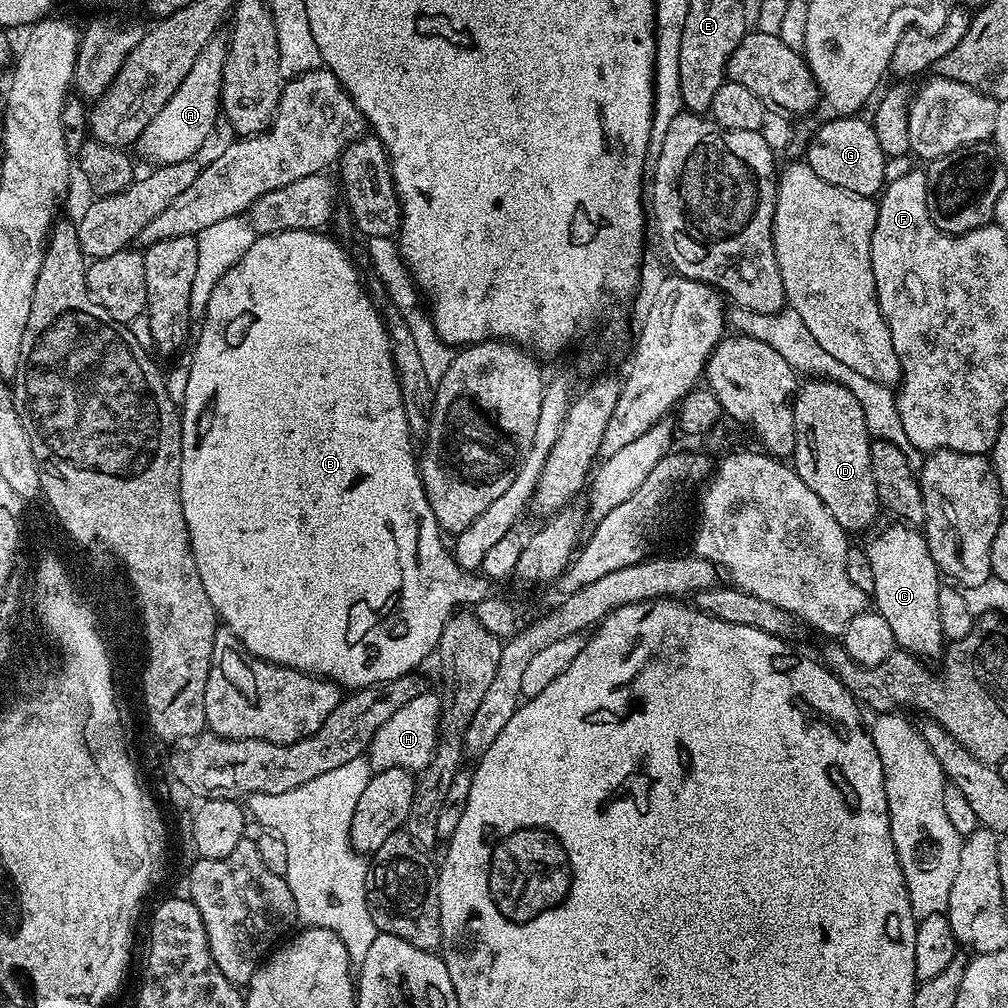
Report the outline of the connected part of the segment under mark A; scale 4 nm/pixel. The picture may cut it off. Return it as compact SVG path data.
M213 38L204 47L202 54L194 58L194 66L190 66L190 74L182 78L178 90L154 118L150 118L150 126L142 130L142 134L136 140L135 151L140 151L144 160L149 160L149 165L159 166L173 164L183 160L191 160L197 154L196 151L208 140L208 135L216 128L216 119L222 116L220 106L220 79L224 73L224 63L228 45L223 39Z

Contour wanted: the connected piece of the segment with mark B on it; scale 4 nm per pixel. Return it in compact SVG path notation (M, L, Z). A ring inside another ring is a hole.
M282 230L282 231L281 231L281 232L279 232L279 233L278 233L278 234L266 234L266 235L265 235L265 236L261 236L261 235L257 235L257 238L256 238L256 240L255 240L255 241L254 241L254 242L253 242L253 243L252 243L252 245L251 245L251 246L250 246L250 250L246 250L246 254L242 254L242 258L241 258L241 259L240 259L240 261L239 261L239 262L238 262L238 263L237 263L237 264L236 264L236 265L234 265L234 267L232 267L232 268L231 268L231 269L230 269L230 270L226 270L226 274L222 274L222 278L221 278L221 279L220 279L220 281L219 281L219 282L218 282L218 286L214 286L214 294L210 294L210 302L209 302L209 303L208 303L208 305L207 305L207 306L206 306L206 310L205 310L205 311L204 311L204 315L203 315L203 320L202 320L202 323L204 323L204 325L202 325L202 326L201 326L201 328L200 328L200 337L198 337L198 338L197 338L197 340L196 340L196 349L194 349L194 350L193 350L193 352L192 352L192 364L191 364L191 363L189 363L189 364L188 364L188 365L187 365L187 370L188 370L188 377L187 377L187 378L186 378L186 394L185 394L185 395L184 395L184 399L183 399L183 401L182 401L182 407L181 407L181 408L180 408L180 409L179 409L179 414L180 414L180 437L181 437L181 438L182 438L182 470L181 470L181 471L180 471L180 501L181 501L181 502L182 502L182 514L186 514L186 526L187 526L187 527L188 527L188 533L189 533L189 534L190 534L190 542L191 542L191 543L192 543L192 553L193 553L193 554L194 554L194 562L195 562L195 563L196 563L196 565L197 565L197 566L198 566L198 578L202 578L202 586L203 586L203 587L204 587L204 589L205 589L205 590L206 590L206 598L210 598L210 606L214 606L214 610L215 610L215 611L216 611L216 615L217 615L217 617L219 617L219 619L220 619L220 620L221 620L221 621L222 621L222 624L223 624L223 627L225 627L225 628L228 628L228 629L229 629L229 630L231 630L231 632L232 632L232 633L234 633L234 634L235 634L235 636L237 636L237 637L238 637L238 639L240 639L240 643L241 643L241 645L242 645L242 648L243 648L243 651L245 651L245 652L247 652L247 653L249 653L249 654L251 654L251 655L253 655L253 656L257 656L257 657L258 657L258 659L260 659L260 660L268 660L268 661L270 661L270 662L271 662L271 664L278 664L278 665L280 665L280 667L281 667L281 668L293 668L293 669L294 669L294 670L298 670L298 671L299 671L299 672L305 672L305 673L306 673L306 675L308 675L308 676L314 676L314 677L317 677L317 678L319 678L319 679L322 679L322 680L332 680L332 681L334 681L334 683L336 683L336 684L338 684L338 685L340 685L340 687L341 687L341 689L344 689L344 690L359 690L359 689L361 689L361 688L369 688L369 687L370 687L370 686L374 686L374 685L375 685L375 684L389 684L389 683L390 683L390 682L391 682L391 680L396 680L396 679L398 679L398 677L399 677L399 676L407 676L407 675L409 675L409 674L412 674L412 673L415 673L415 672L416 672L416 671L417 671L417 669L419 669L419 668L420 668L420 667L421 667L421 665L423 665L423 663L424 663L424 661L425 661L425 660L426 660L426 658L427 658L427 656L428 656L428 655L429 655L429 654L431 654L431 652L432 652L432 651L434 651L434 650L436 650L436 648L437 648L437 647L438 647L438 646L439 646L439 638L440 638L440 637L441 637L441 635L442 635L442 626L444 626L444 625L445 625L445 623L446 623L446 621L447 621L447 620L448 620L448 619L450 619L450 618L451 618L451 617L452 617L452 615L453 615L453 613L455 613L455 612L456 612L456 611L457 611L457 609L459 609L459 608L462 608L462 607L465 607L465 606L466 606L466 604L465 604L465 602L466 602L466 600L465 600L465 598L466 598L466 599L468 599L468 600L469 600L469 602L472 602L472 601L477 601L477 600L481 600L481 599L482 599L482 598L486 598L486 597L488 597L488 596L493 596L493 595L495 595L495 592L496 592L496 586L495 586L495 583L494 583L494 582L493 582L493 581L491 581L491 580L490 580L490 579L489 579L489 578L488 578L488 577L485 577L485 576L483 576L483 575L482 575L482 574L481 574L481 573L478 573L478 572L475 572L475 573L473 573L473 572L467 572L467 571L465 571L465 569L464 569L464 568L462 568L462 567L460 567L460 566L458 566L458 564L457 564L457 562L456 562L456 558L455 558L455 555L453 555L453 553L452 553L452 552L451 552L451 551L450 551L450 548L449 548L449 545L448 545L448 548L447 548L447 546L446 546L446 545L444 545L444 540L445 540L445 537L444 537L444 536L443 536L443 535L442 535L442 533L441 533L441 530L440 530L440 527L439 527L439 526L438 526L438 522L437 522L437 521L436 521L436 519L435 519L435 518L434 518L434 510L430 510L430 502L429 502L429 501L428 501L428 499L427 499L427 498L426 498L426 490L425 490L425 489L424 489L424 487L423 487L423 486L422 486L422 478L421 478L421 477L420 477L420 465L419 465L419 463L418 463L418 452L417 452L417 449L416 449L416 448L415 448L415 447L414 447L414 441L413 441L413 439L412 439L412 435L411 435L411 434L410 434L410 430L409 430L409 429L408 429L408 423L407 423L407 422L406 422L406 410L405 410L405 409L404 409L404 407L403 407L403 406L402 406L402 390L401 390L401 389L400 389L400 387L399 387L399 386L398 386L398 378L397 378L397 377L396 377L396 367L395 367L395 366L394 366L394 362L393 362L393 361L392 361L392 341L391 341L391 340L389 340L389 339L388 339L388 328L387 328L387 327L386 327L386 326L385 326L385 325L384 325L384 317L383 317L383 316L381 316L381 314L380 314L380 311L378 311L378 310L377 310L377 309L376 309L376 308L375 308L375 306L373 306L373 304L372 304L372 297L371 297L371 296L369 296L369 294L368 294L368 290L367 290L367 287L366 287L366 284L365 284L365 281L364 281L364 280L363 280L363 279L362 279L362 280L361 280L361 281L360 281L360 272L359 272L359 270L358 270L358 269L356 269L356 264L355 264L355 262L354 262L354 261L352 261L352 260L351 260L351 258L350 258L350 257L348 257L348 252L347 252L347 250L346 250L346 249L344 249L344 248L343 248L343 246L342 246L342 245L340 245L340 244L339 244L339 242L338 242L338 241L336 241L336 240L331 240L331 238L330 238L330 237L328 237L328 236L323 236L323 235L324 235L324 234L325 234L325 233L324 233L324 232L323 232L323 231L320 231L320 230ZM455 575L456 575L456 580L457 580L457 582L458 582L458 583L460 583L460 584L464 584L464 588L465 588L465 592L464 592L464 596L465 596L465 598L464 598L464 596L463 596L463 594L462 594L462 593L460 593L460 592L456 592L456 580L455 580L455 578L454 578L454 576L455 576Z

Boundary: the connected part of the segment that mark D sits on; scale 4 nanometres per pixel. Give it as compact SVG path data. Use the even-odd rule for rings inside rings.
M808 378L799 385L792 409L796 445L790 464L798 478L822 498L826 510L834 514L838 526L845 532L855 534L863 528L871 529L877 523L878 513L876 483L870 466L872 440L858 398L838 382Z

